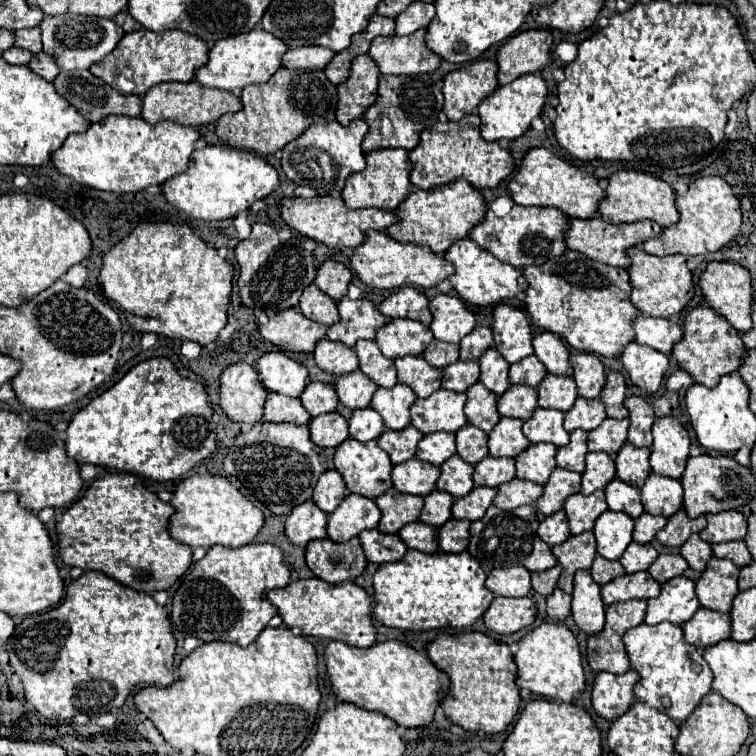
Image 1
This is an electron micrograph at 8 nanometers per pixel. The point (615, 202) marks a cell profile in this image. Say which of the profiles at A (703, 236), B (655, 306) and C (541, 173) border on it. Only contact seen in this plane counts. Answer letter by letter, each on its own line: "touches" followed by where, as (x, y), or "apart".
A: touches (677, 211)
B: apart
C: touches (598, 202)

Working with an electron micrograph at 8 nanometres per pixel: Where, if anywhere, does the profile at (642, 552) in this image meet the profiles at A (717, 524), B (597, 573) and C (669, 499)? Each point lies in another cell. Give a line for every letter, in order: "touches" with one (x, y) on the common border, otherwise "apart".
A: apart
B: touches (622, 566)
C: apart

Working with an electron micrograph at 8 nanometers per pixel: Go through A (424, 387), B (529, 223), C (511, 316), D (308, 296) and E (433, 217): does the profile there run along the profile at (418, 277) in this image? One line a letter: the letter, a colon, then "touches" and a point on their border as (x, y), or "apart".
A: apart
B: apart
C: apart
D: apart
E: touches (412, 243)

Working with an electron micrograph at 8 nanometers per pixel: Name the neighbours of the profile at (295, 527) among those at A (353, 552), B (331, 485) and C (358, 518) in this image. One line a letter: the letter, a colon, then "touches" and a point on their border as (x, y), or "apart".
A: touches (314, 539)
B: touches (318, 507)
C: touches (326, 526)

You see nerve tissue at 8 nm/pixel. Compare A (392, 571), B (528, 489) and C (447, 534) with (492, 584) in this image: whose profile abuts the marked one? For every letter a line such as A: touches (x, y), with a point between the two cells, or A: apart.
A: touches (488, 588)
B: apart
C: apart

